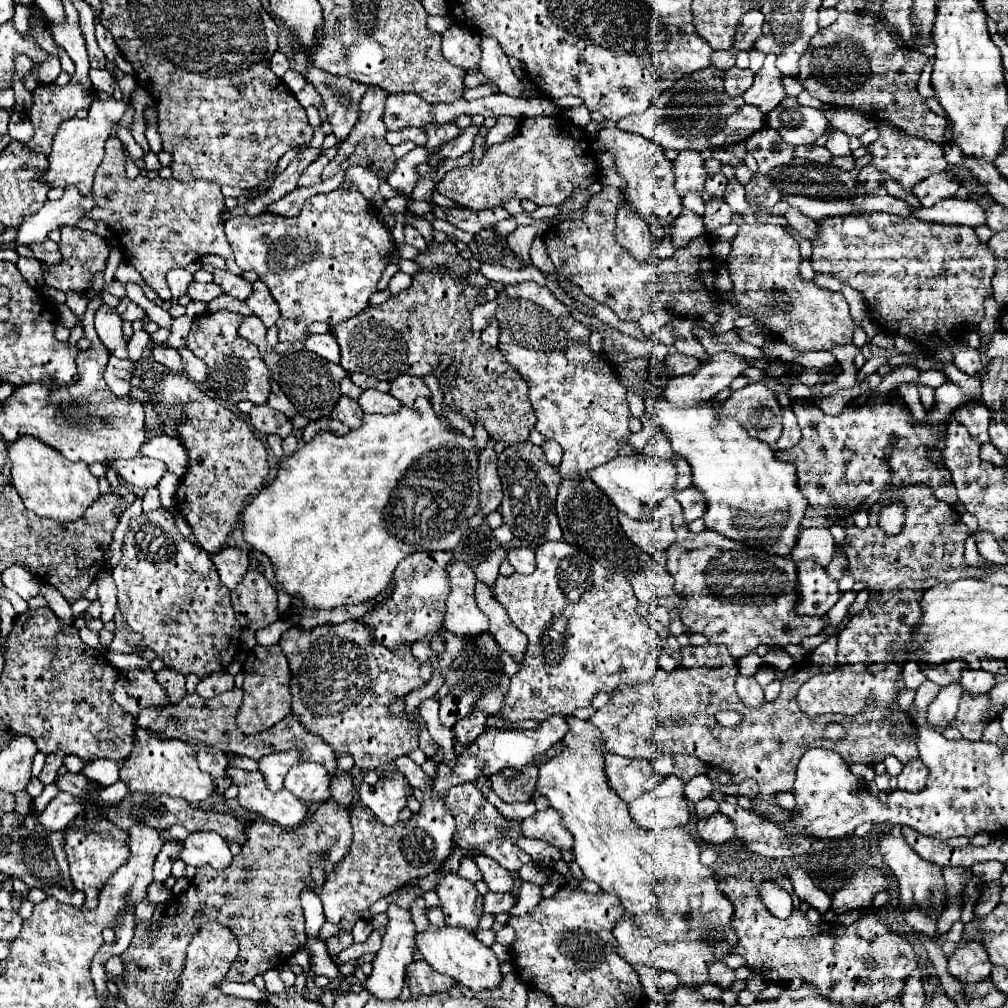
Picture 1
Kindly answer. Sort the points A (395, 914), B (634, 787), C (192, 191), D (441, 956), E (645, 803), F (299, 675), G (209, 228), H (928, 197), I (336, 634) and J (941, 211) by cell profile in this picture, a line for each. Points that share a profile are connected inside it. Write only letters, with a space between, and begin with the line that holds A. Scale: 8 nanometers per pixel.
A
B
C G
D
E
F I
H
J

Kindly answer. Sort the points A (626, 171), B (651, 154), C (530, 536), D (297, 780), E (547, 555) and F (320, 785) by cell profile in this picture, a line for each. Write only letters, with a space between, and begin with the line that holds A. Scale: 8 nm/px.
A B
C
D F
E

